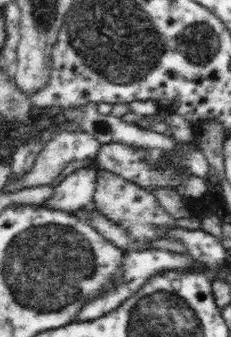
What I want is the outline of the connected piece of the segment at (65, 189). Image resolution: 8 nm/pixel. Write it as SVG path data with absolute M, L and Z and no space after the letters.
M83 167L54 187L54 194L39 206L76 214L80 209L93 204L96 188L98 188L97 172Z

